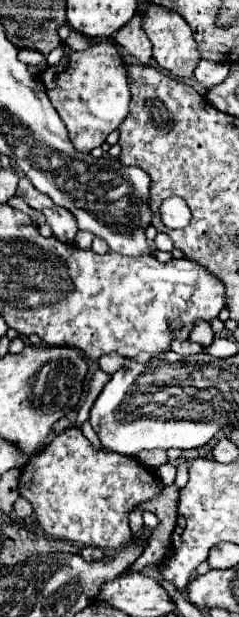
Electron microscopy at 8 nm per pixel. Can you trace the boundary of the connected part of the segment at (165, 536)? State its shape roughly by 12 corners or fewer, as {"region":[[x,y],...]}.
{"region":[[165,487],[161,497],[139,505],[159,517],[155,537],[169,541],[177,521],[179,487]]}

